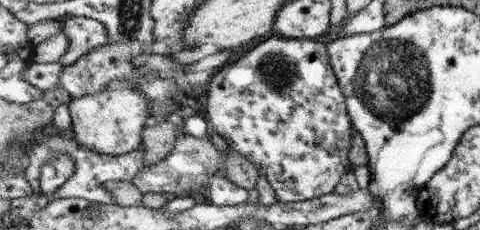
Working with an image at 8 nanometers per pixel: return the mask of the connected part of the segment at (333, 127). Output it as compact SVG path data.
M275 34L263 42L255 43L243 52L239 60L226 63L215 77L210 81L207 111L204 116L209 122L214 132L230 143L231 147L250 161L256 167L265 169L270 187L275 191L277 201L282 203L304 202L323 195L333 193L338 187L343 175L351 171L351 117L347 113L346 95L343 94L342 87L336 78L335 70L332 69L330 55L327 53L326 38L295 38Z

